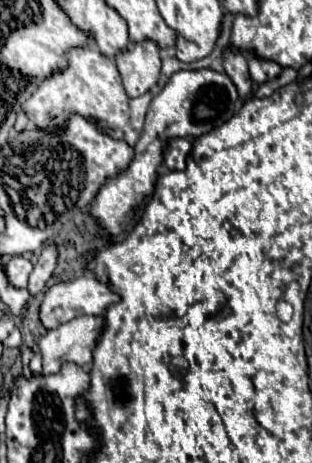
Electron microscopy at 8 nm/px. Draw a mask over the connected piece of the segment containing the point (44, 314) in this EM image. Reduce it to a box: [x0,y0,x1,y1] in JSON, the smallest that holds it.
[41,277,119,329]

